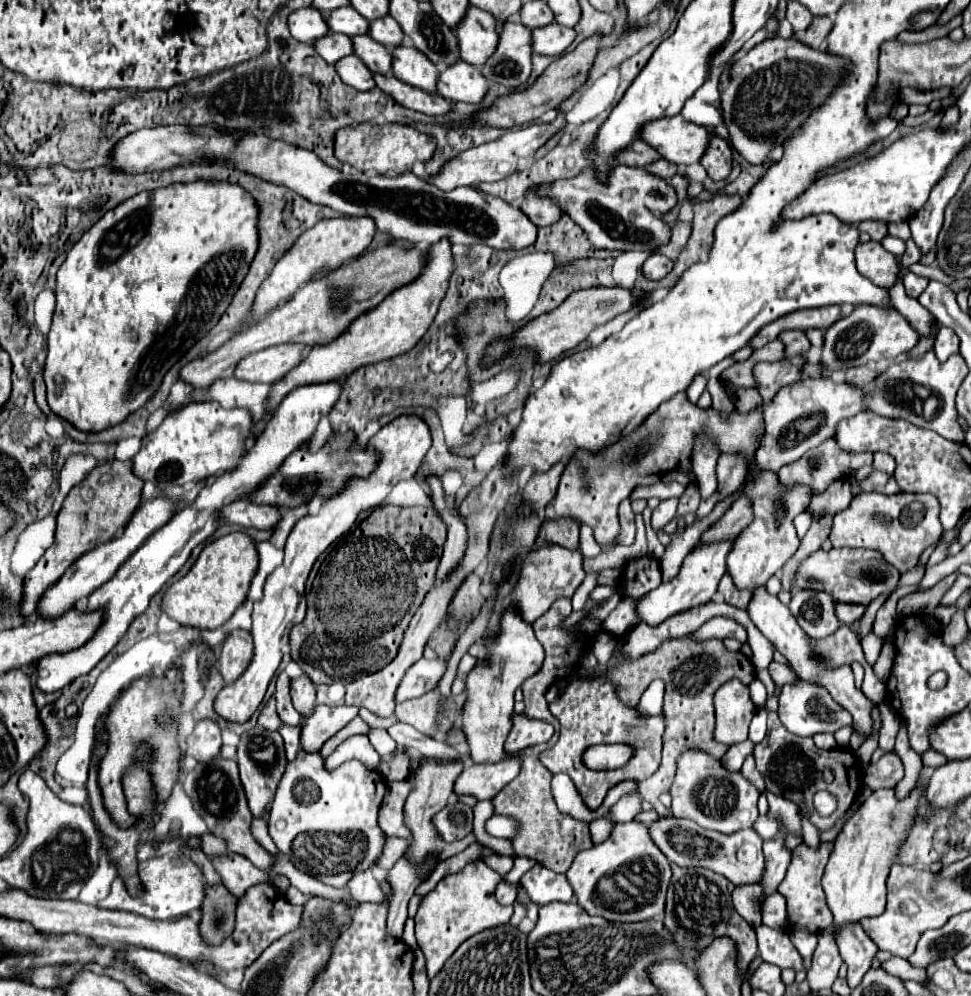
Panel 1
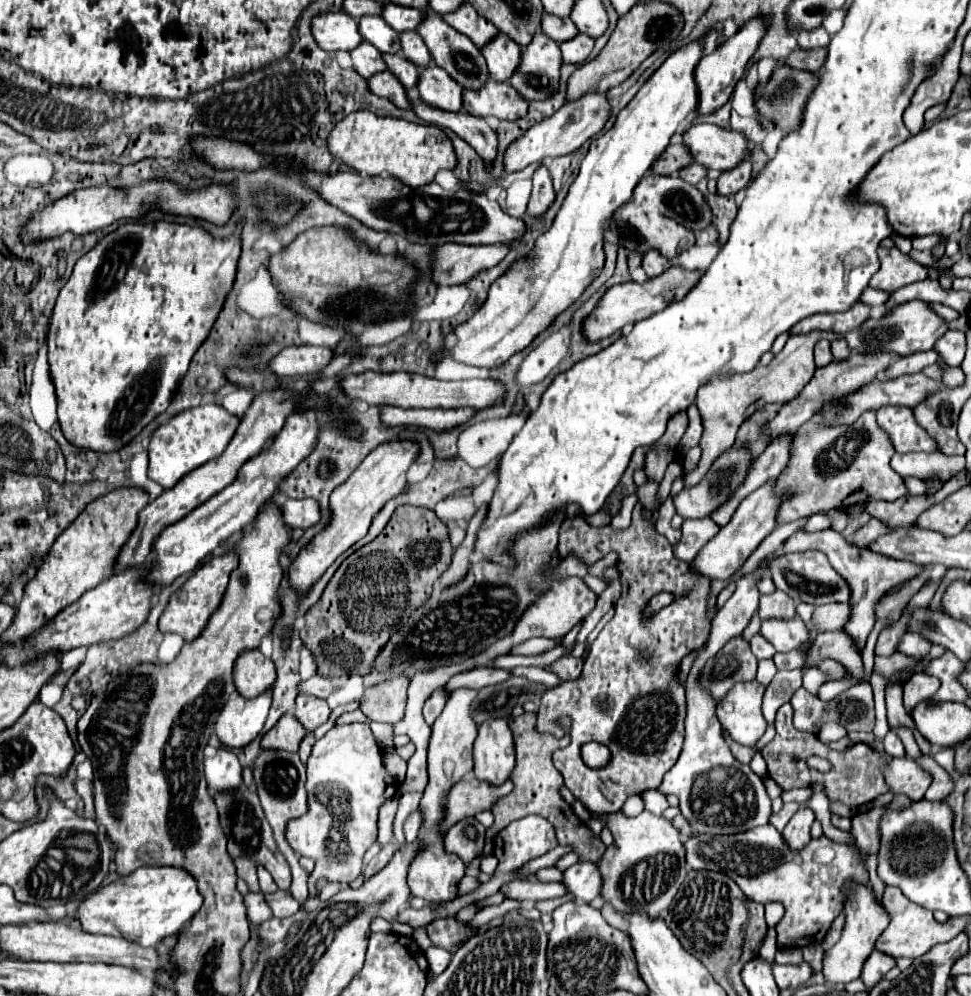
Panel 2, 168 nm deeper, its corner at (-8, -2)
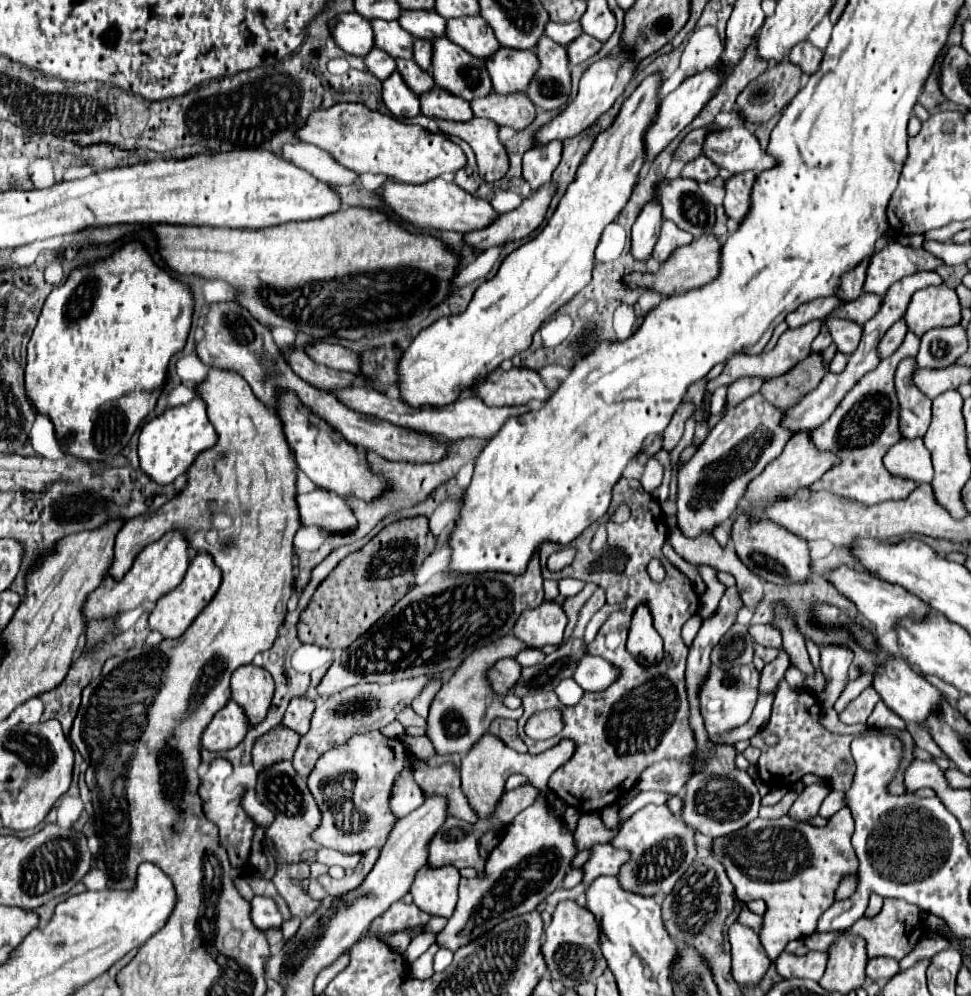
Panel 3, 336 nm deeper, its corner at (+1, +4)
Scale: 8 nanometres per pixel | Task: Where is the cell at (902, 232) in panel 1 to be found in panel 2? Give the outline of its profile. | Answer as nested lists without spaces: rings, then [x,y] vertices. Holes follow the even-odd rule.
[[[922,235],[922,237],[912,237],[912,249],[930,249],[938,243],[938,235]]]

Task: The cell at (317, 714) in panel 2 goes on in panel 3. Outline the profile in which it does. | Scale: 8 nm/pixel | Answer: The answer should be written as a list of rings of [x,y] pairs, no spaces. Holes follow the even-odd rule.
[[[295,697],[287,711],[285,711],[285,717],[281,721],[283,727],[299,733],[299,735],[305,735],[309,731],[309,721],[311,721],[311,715],[315,711],[315,703],[305,699],[305,697]]]

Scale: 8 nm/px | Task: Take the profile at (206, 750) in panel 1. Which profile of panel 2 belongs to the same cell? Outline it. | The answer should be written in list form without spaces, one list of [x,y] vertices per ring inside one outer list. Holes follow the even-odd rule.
[[[228,747],[216,749],[216,755],[204,759],[204,771],[210,789],[236,789],[242,783],[242,765]]]

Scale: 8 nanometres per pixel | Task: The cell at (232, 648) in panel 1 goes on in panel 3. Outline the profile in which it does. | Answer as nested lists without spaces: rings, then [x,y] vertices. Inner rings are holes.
[[[245,665],[239,667],[231,677],[233,701],[245,711],[249,727],[259,725],[267,717],[273,693],[275,681],[261,667]]]

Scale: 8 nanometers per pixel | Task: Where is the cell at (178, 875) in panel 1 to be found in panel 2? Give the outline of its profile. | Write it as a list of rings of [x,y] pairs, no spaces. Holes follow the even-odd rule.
[[[140,867],[118,881],[100,887],[84,899],[76,917],[84,931],[126,937],[142,947],[160,943],[164,937],[178,933],[190,917],[198,913],[204,899],[198,893],[194,877],[182,867]]]

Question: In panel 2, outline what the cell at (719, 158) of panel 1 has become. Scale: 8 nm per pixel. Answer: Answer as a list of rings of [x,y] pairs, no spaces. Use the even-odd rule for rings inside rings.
[[[746,159],[746,163],[738,163],[738,167],[734,167],[730,171],[724,171],[718,177],[718,193],[730,195],[730,193],[736,193],[742,187],[746,187],[750,181],[750,171],[752,171],[750,159]]]

